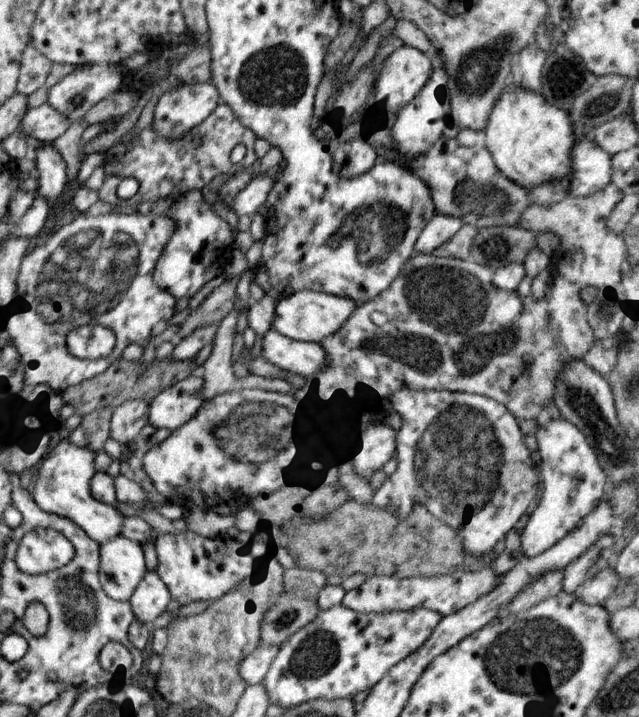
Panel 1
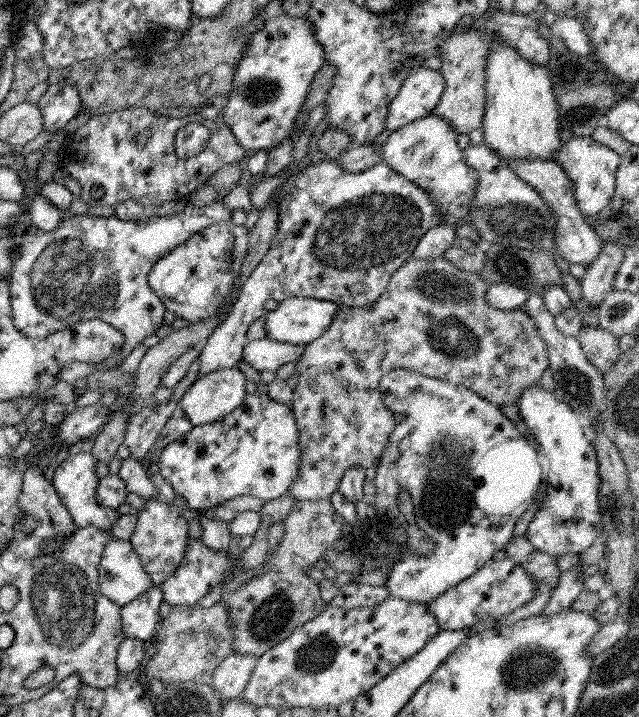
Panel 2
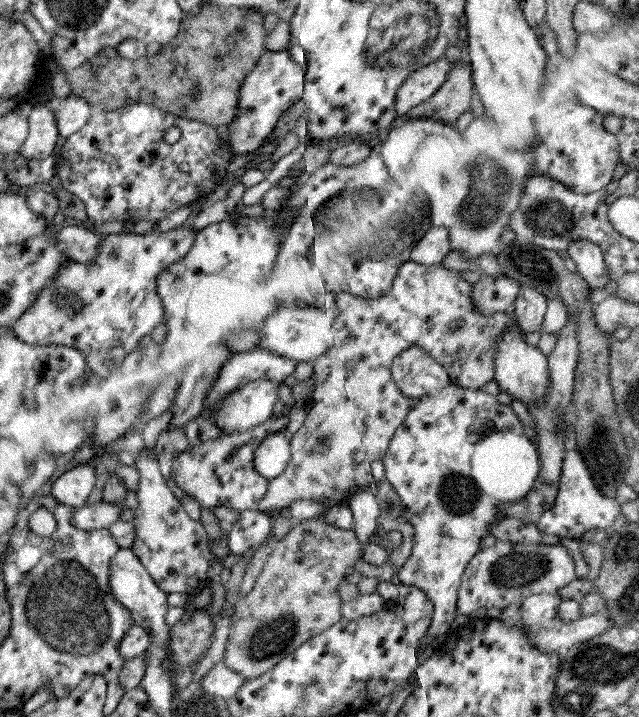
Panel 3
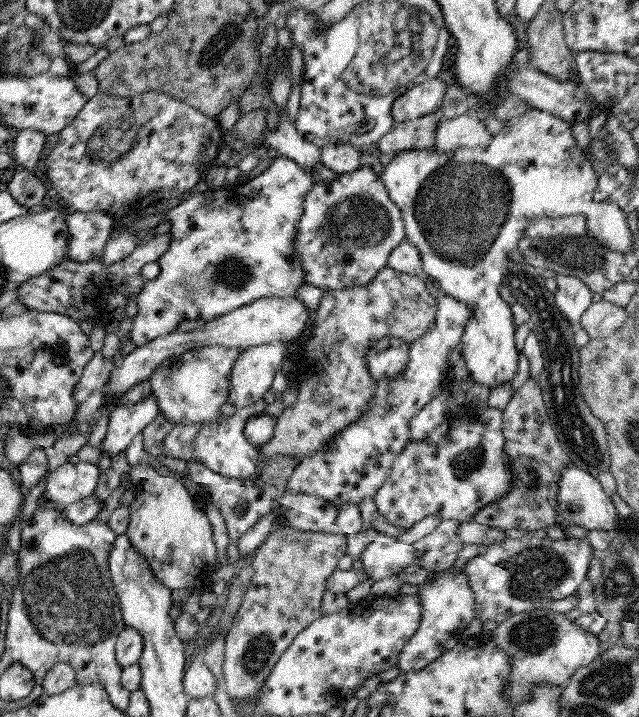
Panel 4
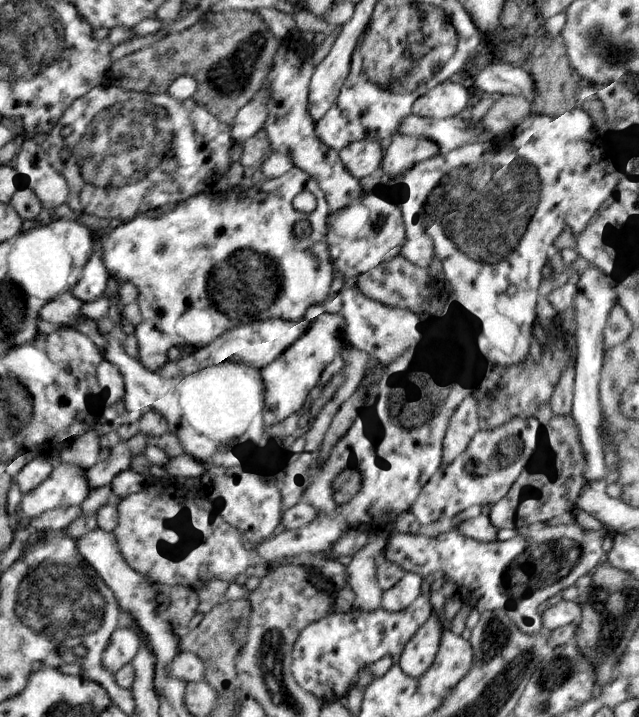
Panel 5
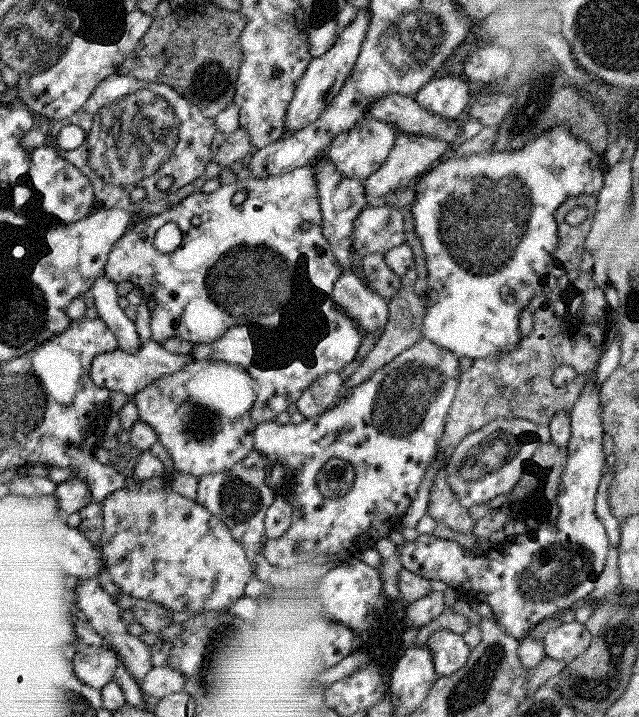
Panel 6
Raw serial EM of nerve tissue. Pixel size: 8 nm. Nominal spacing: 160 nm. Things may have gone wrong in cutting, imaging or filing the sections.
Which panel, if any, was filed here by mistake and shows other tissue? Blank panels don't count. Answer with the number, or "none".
none

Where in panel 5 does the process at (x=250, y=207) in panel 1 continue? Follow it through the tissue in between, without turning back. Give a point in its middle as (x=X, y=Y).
(x=63, y=309)

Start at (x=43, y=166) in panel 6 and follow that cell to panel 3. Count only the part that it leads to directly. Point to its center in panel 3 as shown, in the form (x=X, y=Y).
(x=44, y=133)

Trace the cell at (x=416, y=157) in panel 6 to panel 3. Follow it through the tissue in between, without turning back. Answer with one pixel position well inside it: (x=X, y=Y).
(x=457, y=95)

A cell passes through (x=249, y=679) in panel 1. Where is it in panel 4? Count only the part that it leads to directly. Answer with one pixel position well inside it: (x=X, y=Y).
(x=199, y=682)

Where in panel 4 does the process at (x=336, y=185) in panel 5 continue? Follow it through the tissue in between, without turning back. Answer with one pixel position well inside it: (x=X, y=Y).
(x=286, y=141)

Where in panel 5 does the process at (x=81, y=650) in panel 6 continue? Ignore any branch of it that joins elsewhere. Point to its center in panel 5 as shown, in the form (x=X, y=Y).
(x=122, y=649)

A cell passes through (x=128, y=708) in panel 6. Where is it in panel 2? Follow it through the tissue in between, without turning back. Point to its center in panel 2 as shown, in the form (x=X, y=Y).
(x=63, y=621)

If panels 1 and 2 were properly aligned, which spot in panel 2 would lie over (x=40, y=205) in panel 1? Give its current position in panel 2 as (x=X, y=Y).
(x=23, y=205)

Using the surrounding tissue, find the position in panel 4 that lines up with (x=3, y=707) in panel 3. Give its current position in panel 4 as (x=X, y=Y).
(x=10, y=699)

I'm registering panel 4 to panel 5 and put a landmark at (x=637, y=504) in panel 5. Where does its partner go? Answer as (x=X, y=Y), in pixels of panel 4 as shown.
(x=625, y=499)

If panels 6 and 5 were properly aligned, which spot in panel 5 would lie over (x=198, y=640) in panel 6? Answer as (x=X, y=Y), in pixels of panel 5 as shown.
(x=209, y=630)

